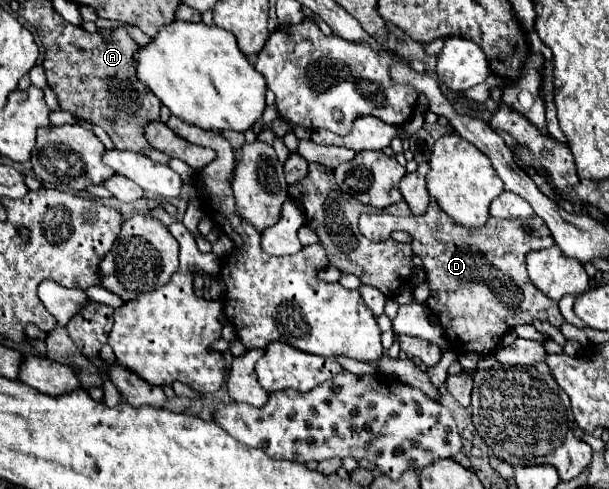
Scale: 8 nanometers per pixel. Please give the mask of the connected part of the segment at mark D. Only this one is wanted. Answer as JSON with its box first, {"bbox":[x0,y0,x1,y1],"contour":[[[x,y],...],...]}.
{"bbox":[359,199,565,355],"contour":[[[431,199],[427,213],[419,219],[363,213],[359,217],[359,229],[371,241],[383,241],[397,229],[407,231],[413,237],[413,253],[421,259],[431,289],[427,307],[439,319],[451,347],[459,355],[493,353],[501,337],[517,325],[539,319],[559,329],[565,321],[559,303],[539,295],[525,271],[525,255],[529,251],[555,245],[551,231],[547,231],[547,225],[539,217],[509,221],[491,217],[483,227],[467,231],[467,227],[455,227],[455,223],[443,215],[435,199]]]}

